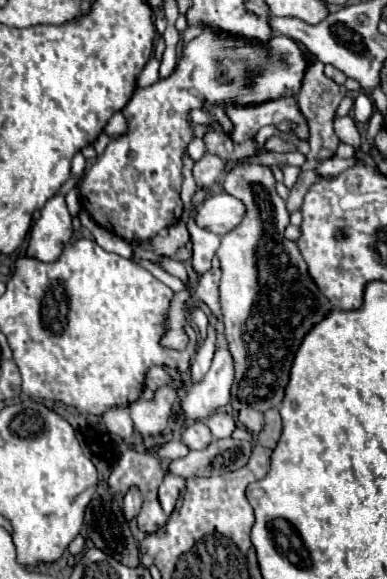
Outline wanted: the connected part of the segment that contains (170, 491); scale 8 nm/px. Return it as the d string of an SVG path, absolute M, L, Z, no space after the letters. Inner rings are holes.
M172 474L164 476L164 480L158 488L158 500L160 500L160 506L166 514L172 514L182 488L184 488L184 478L178 478L178 476L172 476Z

